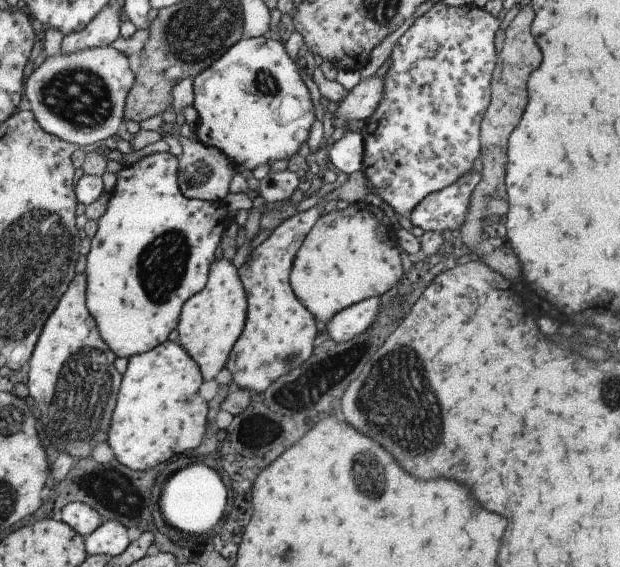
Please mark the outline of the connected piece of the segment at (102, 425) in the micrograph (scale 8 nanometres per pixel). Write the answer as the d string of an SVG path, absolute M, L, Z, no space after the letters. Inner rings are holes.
M85 273L75 274L54 310L44 321L27 360L26 380L29 395L34 398L38 408L37 426L42 426L42 432L58 448L58 453L67 452L78 459L85 459L90 455L90 447L96 442L104 442L121 379L121 374L114 369L116 356L100 338L95 320L86 308L86 283Z

